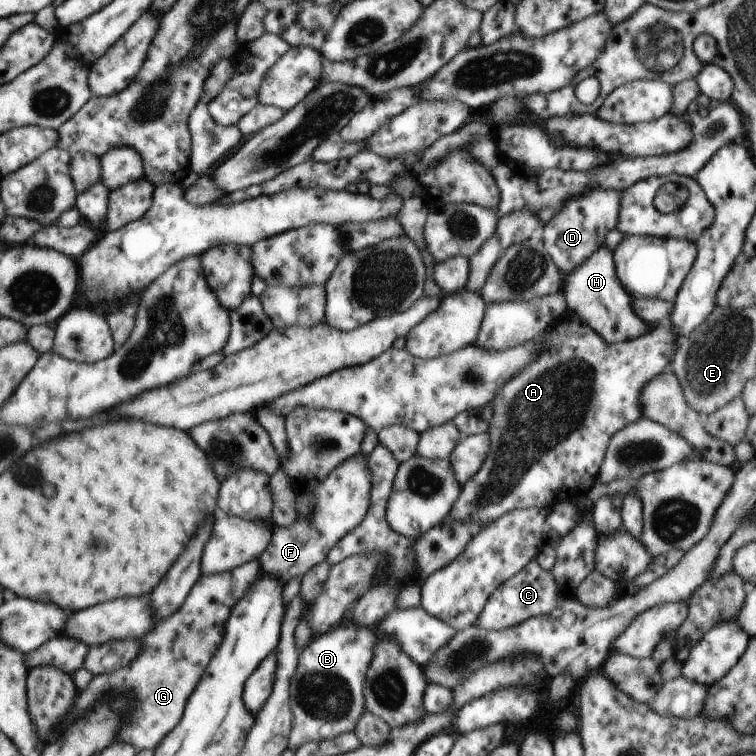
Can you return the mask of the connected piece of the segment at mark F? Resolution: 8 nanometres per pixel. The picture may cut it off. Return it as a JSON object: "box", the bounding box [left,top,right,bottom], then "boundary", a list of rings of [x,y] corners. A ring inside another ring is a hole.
{"box":[259,453,374,586],"boundary":[[[358,453],[344,461],[318,486],[318,500],[310,518],[296,516],[289,528],[272,525],[272,540],[259,558],[263,573],[266,576],[272,575],[272,578],[286,586],[290,580],[306,576],[316,565],[326,561],[339,540],[354,530],[367,516],[373,484],[374,477],[366,456]]]}

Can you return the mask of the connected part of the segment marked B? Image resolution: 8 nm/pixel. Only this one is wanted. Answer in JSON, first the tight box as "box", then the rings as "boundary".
{"box":[288,623,378,751],"boundary":[[[342,623],[328,633],[314,636],[310,644],[300,650],[289,690],[293,719],[288,749],[295,751],[307,742],[327,741],[355,730],[366,712],[362,686],[374,658],[378,636],[371,628]]]}

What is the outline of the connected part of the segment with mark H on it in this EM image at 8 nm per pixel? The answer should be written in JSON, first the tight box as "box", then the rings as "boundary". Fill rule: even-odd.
{"box":[560,245,653,342],"boundary":[[[606,245],[592,254],[579,269],[572,270],[572,274],[565,275],[563,282],[563,288],[560,291],[566,298],[568,310],[576,310],[576,314],[580,314],[580,318],[584,318],[584,322],[592,322],[592,326],[596,326],[596,330],[600,330],[600,334],[604,334],[606,342],[622,342],[628,338],[636,338],[646,332],[646,326],[653,328],[648,322],[644,324],[636,316],[635,300],[620,282],[618,272],[615,270],[614,252]]]}

